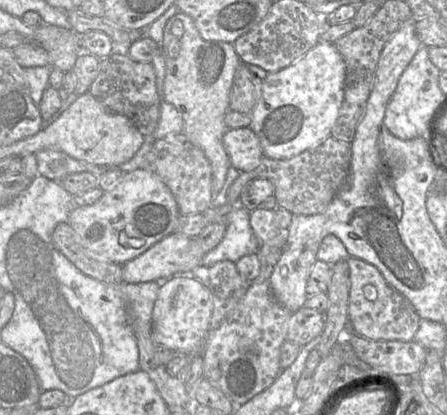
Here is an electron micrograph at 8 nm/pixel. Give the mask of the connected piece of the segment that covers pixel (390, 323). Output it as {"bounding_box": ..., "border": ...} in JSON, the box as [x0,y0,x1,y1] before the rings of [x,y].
{"bounding_box":[347,257,421,340],"border":[[[348,257],[347,262],[350,274],[349,321],[353,333],[373,340],[413,340],[421,318],[411,303],[387,283],[374,265],[355,257]]]}

